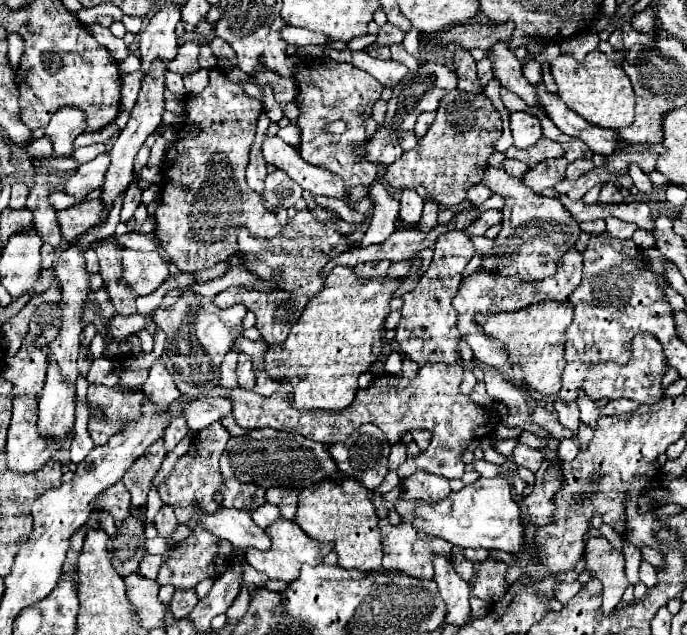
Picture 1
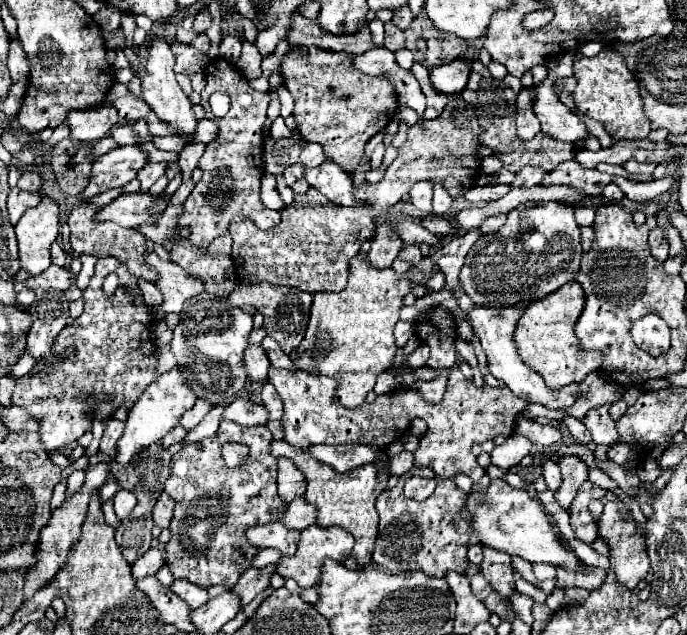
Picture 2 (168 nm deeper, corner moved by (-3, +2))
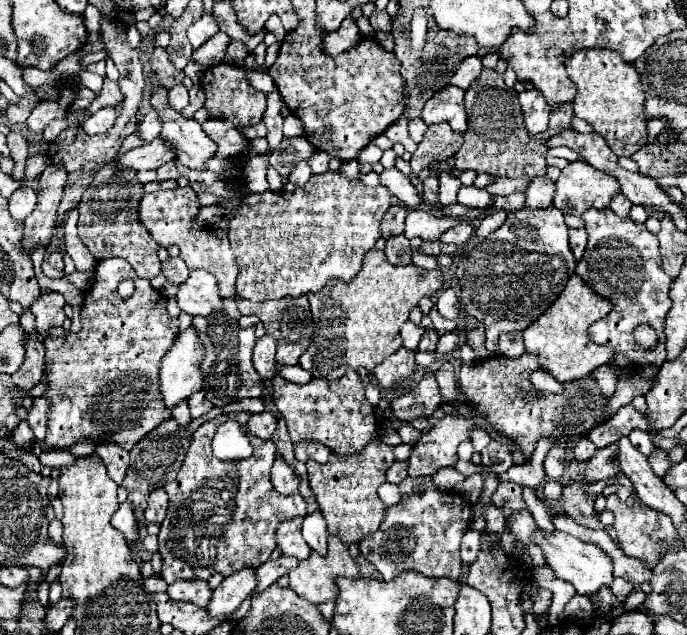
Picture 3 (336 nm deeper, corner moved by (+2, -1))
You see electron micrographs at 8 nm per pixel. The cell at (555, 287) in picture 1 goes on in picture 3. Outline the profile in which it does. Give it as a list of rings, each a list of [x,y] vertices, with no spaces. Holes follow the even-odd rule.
[[[639,324],[635,328],[635,342],[641,346],[641,348],[646,348],[647,350],[653,350],[657,346],[657,334],[653,328],[649,328],[647,324]]]

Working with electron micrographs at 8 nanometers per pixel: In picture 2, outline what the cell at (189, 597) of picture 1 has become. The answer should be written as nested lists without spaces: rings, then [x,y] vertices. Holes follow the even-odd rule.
[[[175,579],[174,583],[170,585],[170,589],[180,597],[184,599],[192,609],[198,609],[200,605],[204,605],[208,601],[208,591],[200,585],[194,585],[186,579]]]

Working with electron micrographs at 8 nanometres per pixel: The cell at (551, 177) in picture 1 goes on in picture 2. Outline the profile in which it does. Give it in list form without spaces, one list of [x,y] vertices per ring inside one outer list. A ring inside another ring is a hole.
[[[576,159],[562,161],[554,171],[546,173],[542,185],[568,185],[586,197],[600,197],[602,189],[612,181],[612,175],[582,167]]]

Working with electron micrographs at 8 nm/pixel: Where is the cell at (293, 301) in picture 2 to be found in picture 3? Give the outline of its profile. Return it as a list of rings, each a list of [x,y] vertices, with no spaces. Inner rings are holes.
[[[307,296],[299,298],[281,298],[281,300],[267,300],[267,302],[249,302],[239,298],[237,308],[241,314],[255,314],[265,326],[267,336],[273,336],[277,340],[277,362],[279,364],[297,364],[299,356],[307,350],[311,338],[313,338],[313,322],[311,322],[311,310]]]

